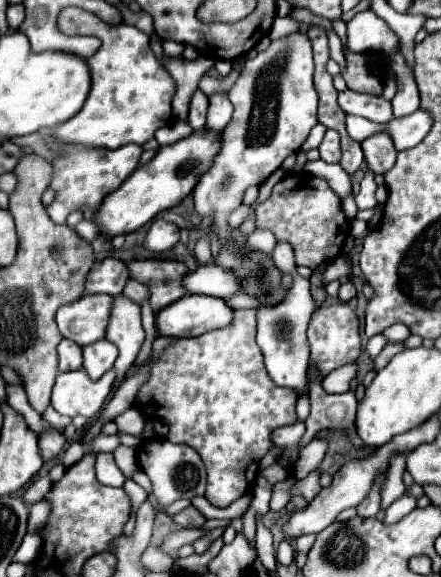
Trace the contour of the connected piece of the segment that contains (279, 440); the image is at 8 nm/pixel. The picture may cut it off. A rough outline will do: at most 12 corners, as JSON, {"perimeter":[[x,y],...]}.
{"perimeter":[[302,421],[274,429],[270,439],[274,445],[298,445],[306,431]]}

